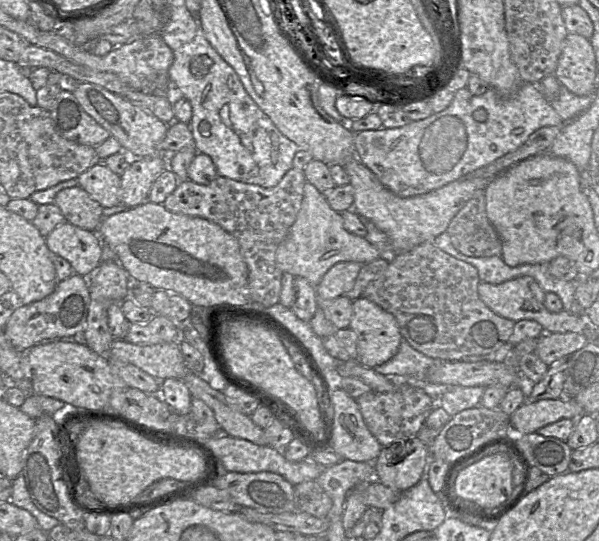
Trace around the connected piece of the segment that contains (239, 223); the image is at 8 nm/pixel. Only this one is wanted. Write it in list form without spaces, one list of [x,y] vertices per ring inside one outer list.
[[[296,168],[288,170],[280,182],[271,188],[243,183],[221,176],[207,185],[201,185],[187,179],[178,183],[176,189],[165,199],[162,205],[172,213],[207,219],[233,235],[239,243],[242,256],[248,267],[250,299],[264,307],[270,307],[279,302],[283,274],[276,263],[276,250],[296,220],[301,207],[305,182],[303,170]]]

